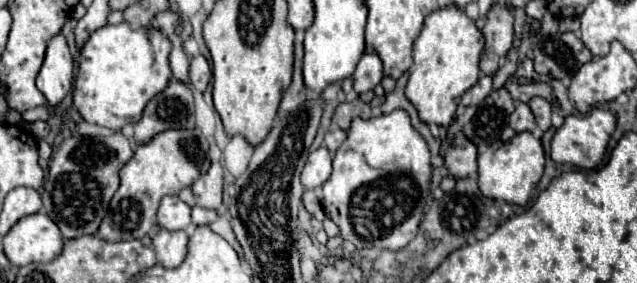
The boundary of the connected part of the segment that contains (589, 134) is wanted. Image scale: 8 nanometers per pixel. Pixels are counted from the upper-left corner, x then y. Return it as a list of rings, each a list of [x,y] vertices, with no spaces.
[[[592,108],[588,114],[582,116],[568,116],[562,124],[562,128],[556,130],[552,144],[550,144],[550,156],[554,162],[558,164],[574,164],[578,168],[584,170],[592,170],[596,168],[606,152],[610,134],[616,128],[616,118],[612,112],[608,110],[600,110],[600,108]]]

